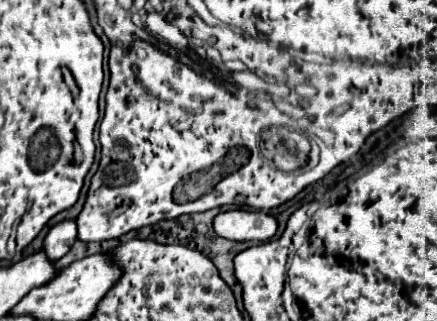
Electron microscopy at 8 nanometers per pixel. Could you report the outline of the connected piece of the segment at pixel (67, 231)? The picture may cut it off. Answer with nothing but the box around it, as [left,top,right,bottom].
[44,220,76,260]

